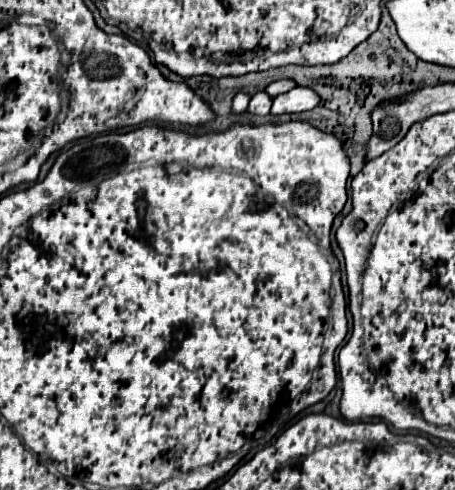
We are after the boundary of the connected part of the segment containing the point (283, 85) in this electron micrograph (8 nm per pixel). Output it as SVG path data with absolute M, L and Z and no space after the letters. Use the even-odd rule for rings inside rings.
M276 80L276 82L268 84L264 92L266 92L266 94L270 94L270 96L276 96L276 94L282 94L282 92L292 90L294 86L296 86L296 82L294 82L294 80Z

